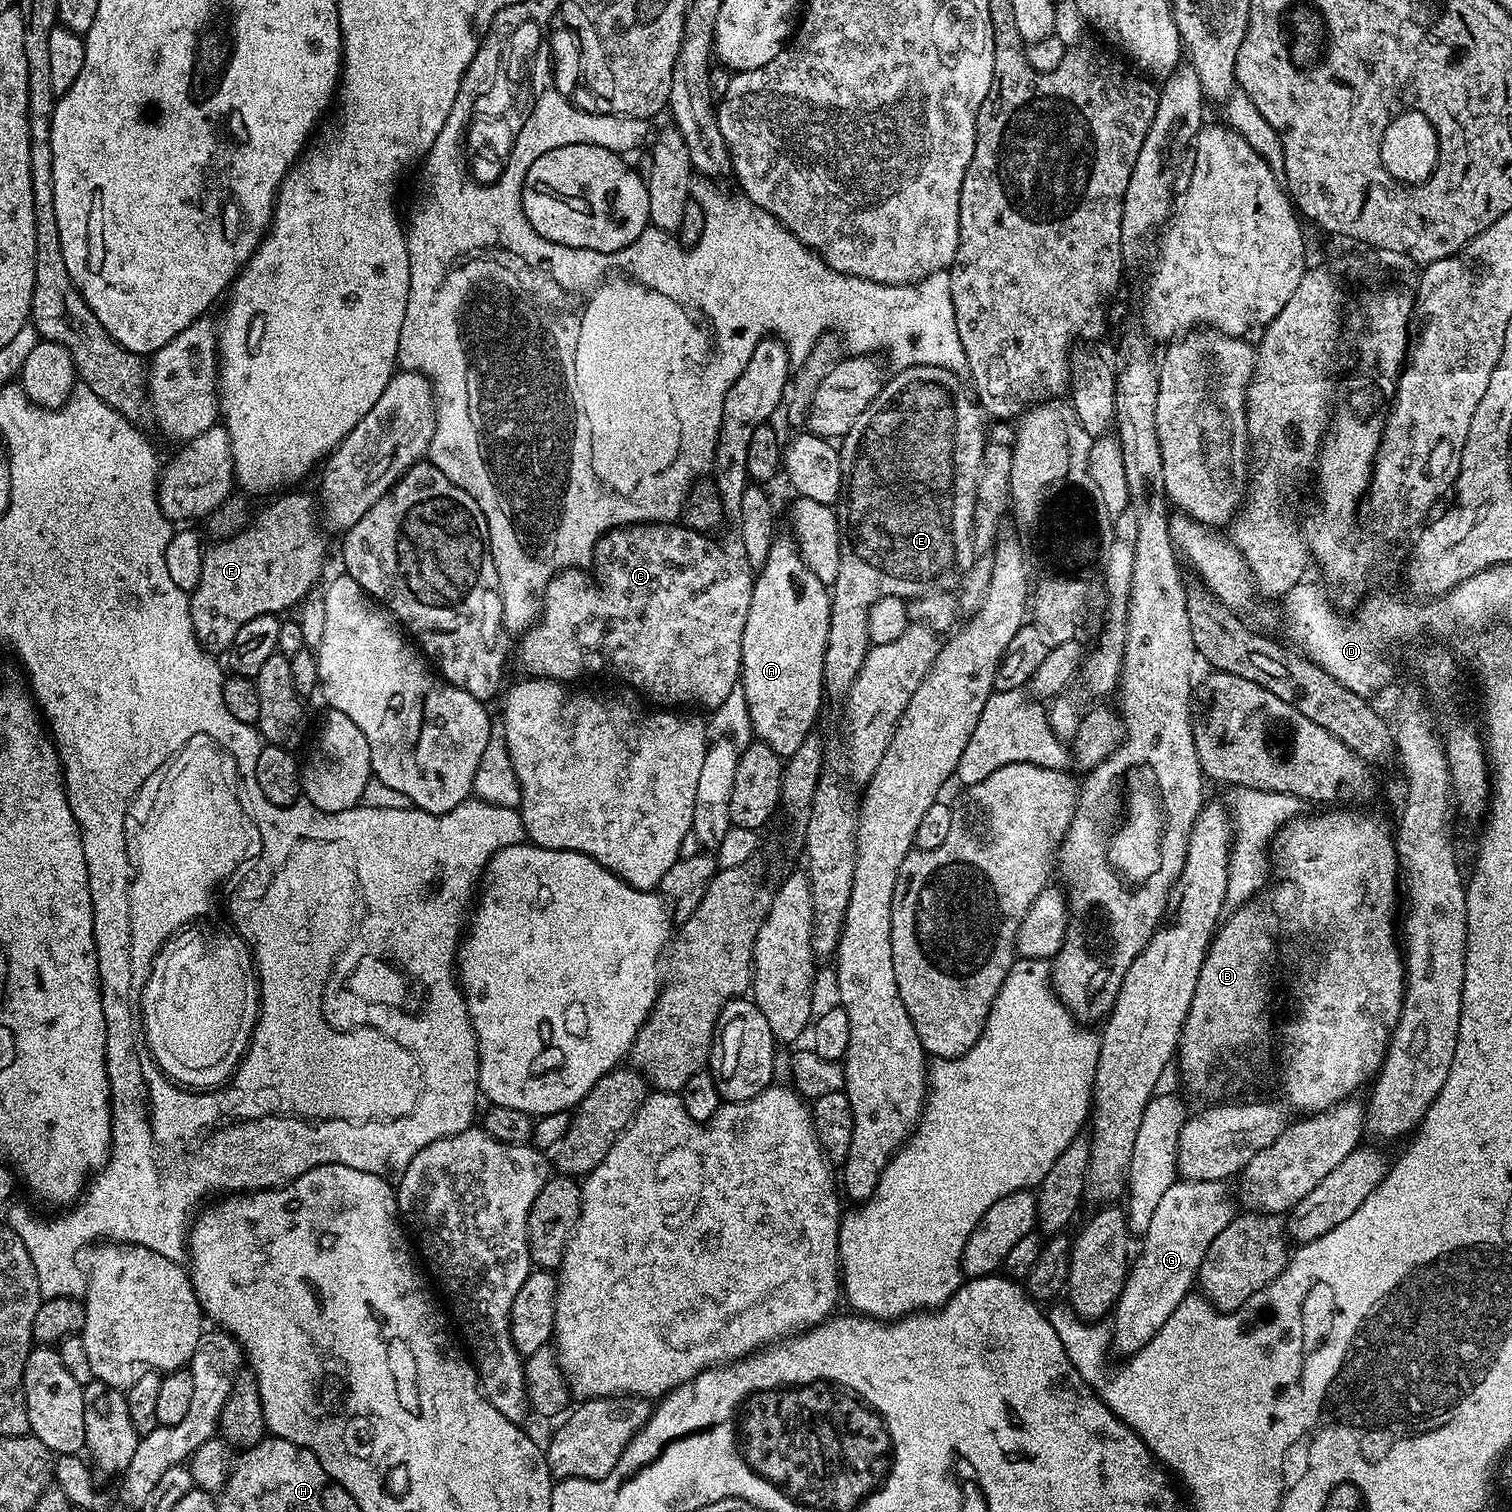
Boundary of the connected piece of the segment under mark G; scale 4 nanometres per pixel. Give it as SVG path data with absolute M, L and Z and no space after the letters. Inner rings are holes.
M1177 1179L1175 1184L1162 1194L1154 1214L1150 1214L1150 1226L1142 1234L1144 1245L1140 1248L1140 1257L1135 1257L1128 1273L1128 1280L1124 1283L1122 1294L1116 1299L1116 1307L1111 1313L1110 1344L1113 1349L1121 1352L1121 1357L1133 1356L1174 1314L1174 1310L1193 1291L1200 1275L1202 1258L1206 1258L1206 1250L1210 1250L1210 1242L1226 1230L1226 1226L1237 1215L1238 1208L1234 1203L1234 1196L1228 1193L1229 1185L1222 1180L1185 1180Z

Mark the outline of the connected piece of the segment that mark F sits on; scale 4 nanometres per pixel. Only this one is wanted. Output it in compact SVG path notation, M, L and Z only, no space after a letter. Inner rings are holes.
M292 492L280 494L273 504L268 504L256 517L245 523L239 530L215 541L216 545L212 549L204 552L204 561L202 562L201 578L198 586L190 593L188 605L190 606L190 622L194 626L194 634L198 638L198 642L206 651L213 654L227 653L230 642L234 642L234 634L238 634L238 630L242 630L242 626L246 622L250 622L250 618L258 618L259 616L270 616L273 614L284 614L288 608L299 605L300 601L317 587L316 584L320 580L320 571L324 568L324 536L320 532L316 532L316 520L318 524L318 504L315 499L312 500L304 492Z

